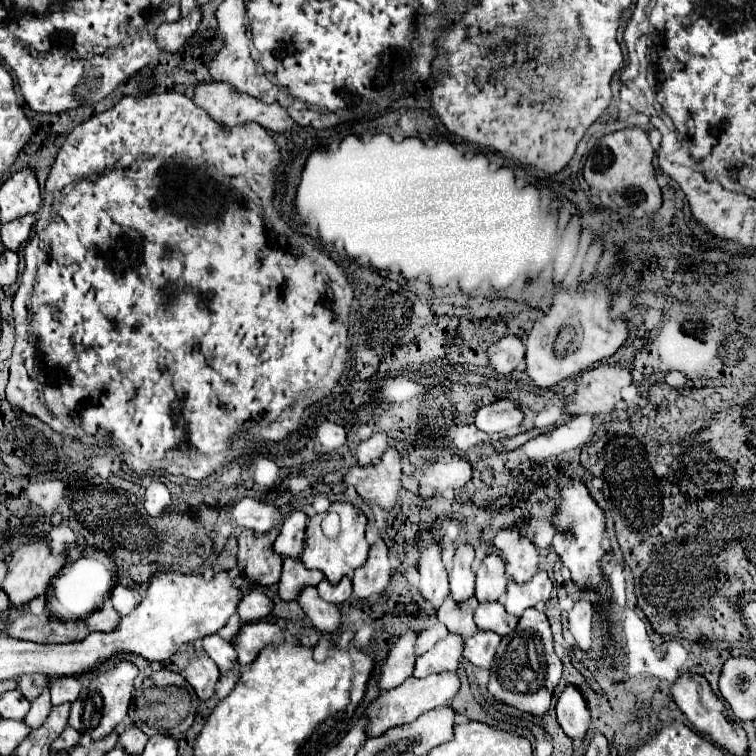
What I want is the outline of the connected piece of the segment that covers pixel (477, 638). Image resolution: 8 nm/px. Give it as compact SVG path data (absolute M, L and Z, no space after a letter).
M479 630L475 636L465 638L463 658L469 660L477 668L491 668L499 642L501 642L501 636L497 636L495 632Z

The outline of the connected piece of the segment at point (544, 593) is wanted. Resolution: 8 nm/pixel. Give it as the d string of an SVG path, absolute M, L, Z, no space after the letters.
M537 572L531 582L515 584L509 582L507 596L505 596L505 610L511 616L521 618L527 608L539 608L549 600L553 590L553 582L549 580L547 572Z

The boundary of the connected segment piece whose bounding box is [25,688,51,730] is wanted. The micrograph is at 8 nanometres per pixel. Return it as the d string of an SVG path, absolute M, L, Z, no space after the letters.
M45 688L45 692L41 692L41 696L31 702L31 710L25 718L25 724L29 724L31 730L41 728L49 716L49 712L51 712L51 702L49 702L49 690Z

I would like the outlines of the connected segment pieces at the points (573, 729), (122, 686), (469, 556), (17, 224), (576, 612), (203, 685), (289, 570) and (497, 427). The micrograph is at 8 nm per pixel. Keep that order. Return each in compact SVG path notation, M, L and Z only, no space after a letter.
M575 686L565 688L557 700L555 710L557 710L557 720L559 720L559 726L563 728L563 732L571 740L583 740L589 730L591 714L589 714L587 702L581 696L581 692Z
M117 662L113 668L95 672L83 686L79 700L71 704L69 726L75 728L79 734L89 734L93 740L101 740L109 732L113 732L127 716L133 696L133 680L137 678L137 674L139 670L131 662Z
M459 546L455 552L449 584L451 584L451 596L457 604L469 600L475 594L475 574L471 572L473 558L475 556L471 546Z
M23 216L21 220L13 220L13 224L1 226L1 240L7 250L17 252L19 246L29 238L31 226L35 222L35 216Z
M579 600L567 616L569 632L575 638L575 646L583 652L591 650L591 622L593 622L593 606L587 600Z
M195 656L185 670L185 680L197 692L197 698L201 704L213 696L219 676L221 672L209 656Z
M283 560L283 572L279 580L279 598L285 602L297 600L297 596L303 592L307 586L317 586L325 576L317 570L307 570L301 566L301 560Z
M497 400L483 406L475 414L475 426L487 434L499 434L511 430L523 422L523 412L509 400Z

